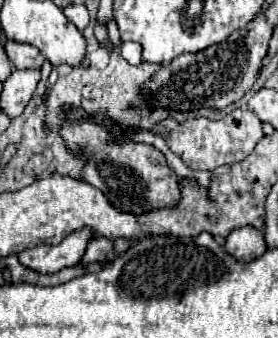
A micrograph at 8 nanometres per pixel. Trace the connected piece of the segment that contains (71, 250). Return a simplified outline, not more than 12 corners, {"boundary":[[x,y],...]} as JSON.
{"boundary":[[82,229],[60,245],[18,253],[28,269],[52,275],[80,263],[94,233]]}

